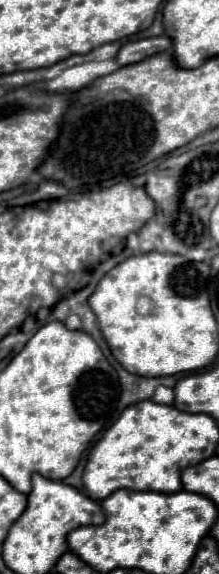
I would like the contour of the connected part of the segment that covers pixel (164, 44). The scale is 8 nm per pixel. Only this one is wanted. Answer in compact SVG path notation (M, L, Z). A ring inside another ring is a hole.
M150 37L150 39L138 39L138 41L130 41L126 45L120 47L116 61L120 65L130 65L130 63L138 63L150 55L156 55L160 51L168 51L172 47L172 41L168 37Z

